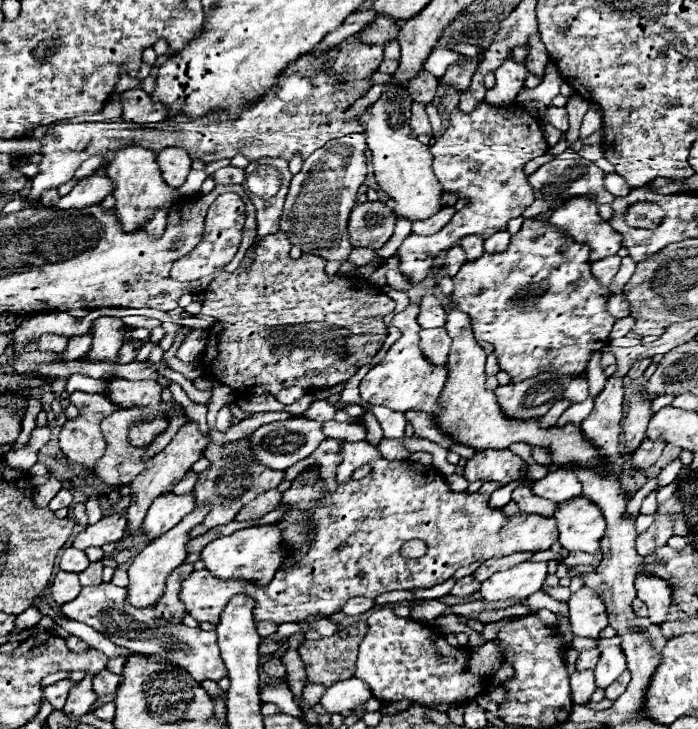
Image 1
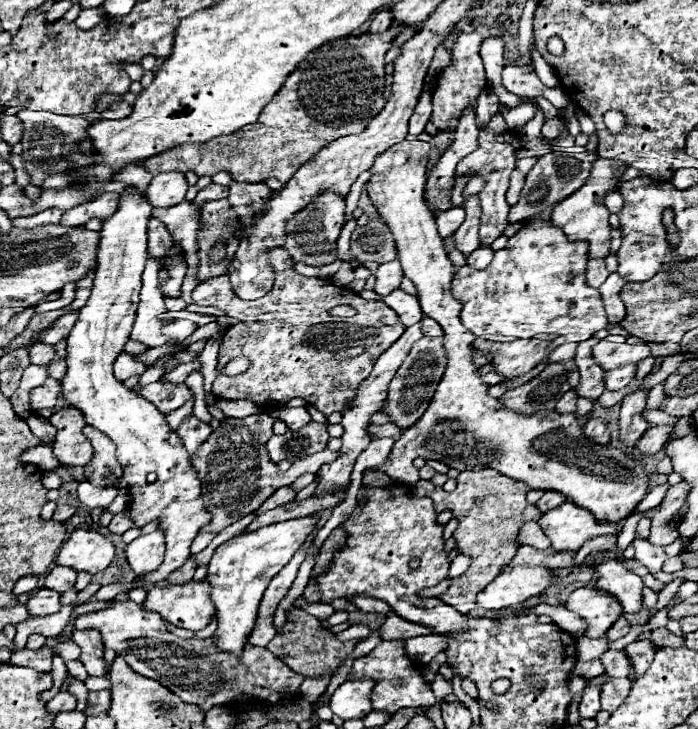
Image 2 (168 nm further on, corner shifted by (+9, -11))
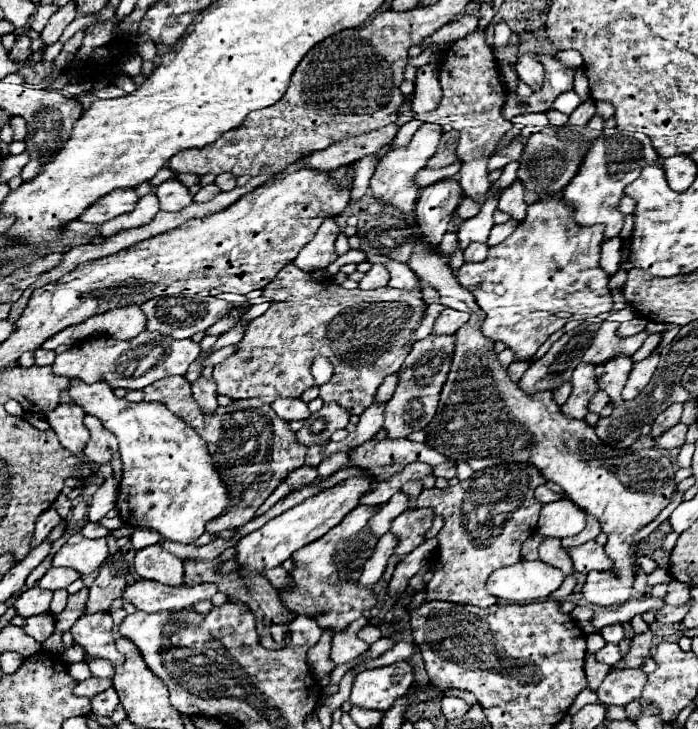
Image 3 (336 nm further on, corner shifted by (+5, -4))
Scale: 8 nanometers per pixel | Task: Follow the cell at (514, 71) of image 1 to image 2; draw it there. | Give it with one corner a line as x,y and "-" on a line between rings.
507,65
503,69
503,85
507,87
507,91
519,97
541,97
545,89
533,67
513,67
513,65

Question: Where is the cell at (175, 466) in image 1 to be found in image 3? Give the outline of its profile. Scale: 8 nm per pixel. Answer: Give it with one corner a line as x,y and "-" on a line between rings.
199,378
193,382
193,398
199,404
203,414
215,414
217,410
217,392
215,392
215,382

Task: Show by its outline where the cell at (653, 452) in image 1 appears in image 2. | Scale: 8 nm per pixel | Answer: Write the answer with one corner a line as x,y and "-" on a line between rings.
675,423
649,427
649,429
643,433
643,437
639,439
637,449
639,449
643,455
653,455
653,453
661,451
661,449
665,447
665,443
669,441
669,433
673,431
673,425
675,425

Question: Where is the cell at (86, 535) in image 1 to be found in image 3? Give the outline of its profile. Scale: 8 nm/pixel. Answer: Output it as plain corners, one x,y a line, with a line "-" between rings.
81,532
69,536
69,540
61,546
61,550
53,558
53,566
75,568
81,576
87,576
99,570
109,556
105,538
85,538

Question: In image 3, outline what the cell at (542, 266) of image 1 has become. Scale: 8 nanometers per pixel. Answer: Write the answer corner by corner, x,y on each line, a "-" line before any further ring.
551,198
551,200
543,200
543,202
531,204
529,210
527,210
527,218
525,218
523,222
519,222
517,230
515,230
507,240
503,240
501,244
489,248
487,260
483,260
483,262
465,262
465,264
459,268
459,272
457,272
457,282
475,296
477,306
479,306
479,308
485,312
485,316
487,316
487,318
483,320
481,332
483,332
485,336
489,336
491,340
501,340
501,342
505,342
507,348
513,350
515,360
531,360
533,354
539,350
539,346
541,346
553,332
561,330
567,322
571,322
571,320
585,322
585,320
589,320
589,318
595,318
595,316
599,316
599,314
609,312
609,310
613,308
613,298
611,298
611,292
609,292
609,288
607,288
609,276
607,276
607,274
601,270
601,266
599,266
599,248
601,248
601,242
603,242
603,240
605,240
605,238
603,238
603,228
599,228
599,226
591,226
591,228
577,226
577,224
571,220
571,208
569,208
563,200
553,200
553,198

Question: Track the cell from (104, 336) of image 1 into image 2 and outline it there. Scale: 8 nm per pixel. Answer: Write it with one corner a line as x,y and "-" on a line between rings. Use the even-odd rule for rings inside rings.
129,187
121,195
119,209
115,211
115,215
111,215
109,219
103,221
101,241
99,241
99,251
97,251
97,277
95,277
93,293
91,293
87,305
79,311
79,319
67,337
67,365
69,365
69,369
67,369
65,377
61,379
61,387
63,387
61,393
63,393
63,399
67,401
67,405
79,409
83,413
87,425
97,427
101,433
105,433
117,445
117,459
123,467
123,481
127,481
129,493
133,497
127,505
127,511
131,515
133,525
141,529
147,523
157,521
159,531
163,531
163,535
165,535
165,541
167,541
165,561
155,573
149,573
145,577
135,579
135,581
143,581
143,583
157,583
161,579
167,579
167,575
171,571
179,569
189,559
189,555
191,555
189,547
191,547
193,539
197,537
199,529
211,521
211,513
207,511
207,507
203,503
203,491
201,491
199,477
193,471
191,457
187,455
183,441
179,441
179,435
167,425
165,415
159,413
153,403
143,399
139,393
127,389
123,383
119,383
113,377
113,361
123,351
123,345
129,339
135,311
139,305
141,273
145,269
145,261
149,255
147,253
147,223
151,217
151,209
153,207
145,199
145,195
139,193
135,187
-
149,473
157,475
157,491
143,489
149,485
149,481
147,481

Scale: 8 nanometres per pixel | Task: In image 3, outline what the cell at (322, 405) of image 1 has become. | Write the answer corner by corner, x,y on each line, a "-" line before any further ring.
279,398
279,400
275,400
271,404
271,408
285,422
291,422
291,420
307,420
307,416
311,414
309,408
307,408
307,404
301,398

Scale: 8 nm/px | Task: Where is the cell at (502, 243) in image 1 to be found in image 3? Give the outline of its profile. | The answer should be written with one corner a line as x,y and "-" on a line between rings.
469,244
465,248
465,262
481,262
487,258
489,246
487,244

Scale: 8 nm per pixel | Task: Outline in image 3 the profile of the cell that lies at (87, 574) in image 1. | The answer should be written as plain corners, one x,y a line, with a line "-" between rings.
66,589
56,590
53,592
53,600
51,600
51,612
57,616
63,612
65,604
67,604
67,598
69,598
69,592

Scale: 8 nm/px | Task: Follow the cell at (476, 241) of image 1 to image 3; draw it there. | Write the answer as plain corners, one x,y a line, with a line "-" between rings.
475,30
463,36
461,40
453,42
447,50
453,52
445,56
441,66
441,104
433,112
423,114
419,120
431,124
449,124
451,128
461,132
457,146
457,156
463,162
459,170
459,184
467,198
483,206
491,188
491,182
487,180
487,158
493,154
499,138
513,126
501,116
507,92
503,90
503,82
497,74
497,62
493,56
493,48
487,44
485,30

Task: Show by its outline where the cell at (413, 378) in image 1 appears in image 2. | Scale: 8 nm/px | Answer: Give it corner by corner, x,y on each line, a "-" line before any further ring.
395,289
391,295
385,295
383,301
385,301
391,309
397,311
397,315
399,315
399,319
403,321
405,327
409,327
411,323
421,321
421,317
423,317
419,299
417,299
415,295
405,293
403,289

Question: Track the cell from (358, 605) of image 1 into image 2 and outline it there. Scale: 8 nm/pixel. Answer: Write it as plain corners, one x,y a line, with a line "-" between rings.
303,597
295,599
295,607
307,611
309,615
315,615
319,621
325,621
325,619
329,619
329,615
333,615
333,607
331,605
327,605
327,603
309,603

